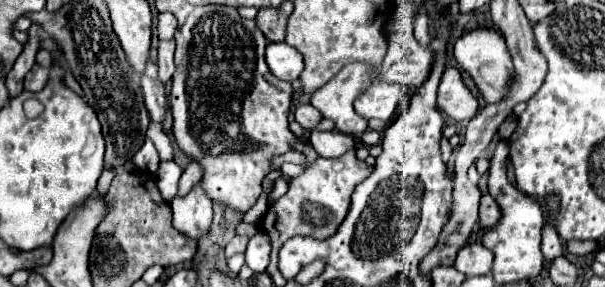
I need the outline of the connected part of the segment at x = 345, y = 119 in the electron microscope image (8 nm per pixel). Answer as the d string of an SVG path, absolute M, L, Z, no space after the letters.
M349 64L329 84L311 96L311 104L323 118L335 122L335 128L349 136L361 136L367 130L367 120L353 110L353 100L369 84L369 66Z

